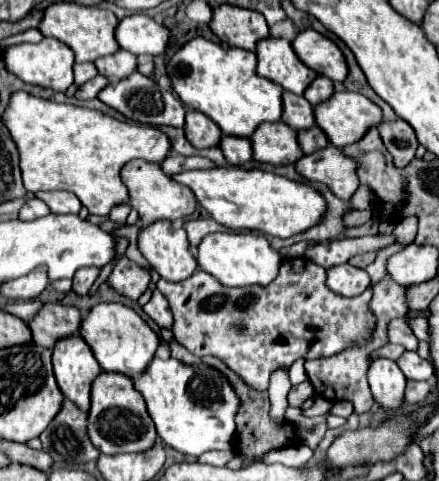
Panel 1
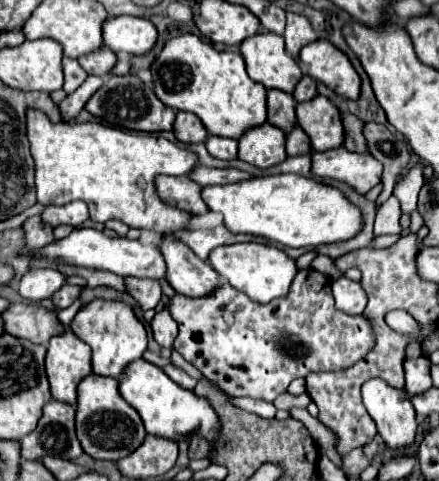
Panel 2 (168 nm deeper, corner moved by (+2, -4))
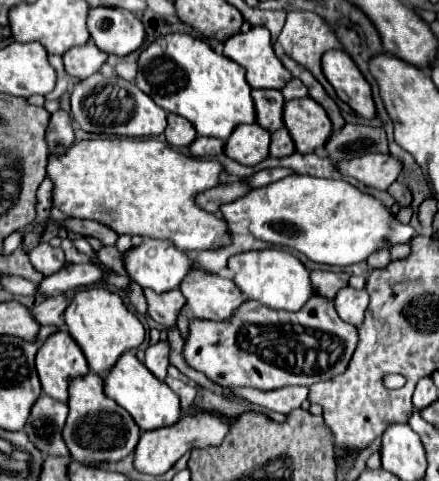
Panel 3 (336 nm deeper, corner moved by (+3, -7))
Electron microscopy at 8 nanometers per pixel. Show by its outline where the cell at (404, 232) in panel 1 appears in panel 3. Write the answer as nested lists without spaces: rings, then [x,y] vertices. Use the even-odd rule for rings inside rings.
[[[393,182],[387,192],[395,198],[395,202],[397,202],[401,208],[405,208],[405,206],[411,204],[411,194],[409,194],[409,190],[407,190],[405,186],[401,186],[399,182]]]

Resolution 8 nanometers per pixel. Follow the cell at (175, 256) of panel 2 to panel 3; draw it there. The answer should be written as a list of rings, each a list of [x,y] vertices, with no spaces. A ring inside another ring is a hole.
[[[191,268],[179,286],[187,308],[197,318],[225,320],[243,302],[241,290],[227,278],[205,268]]]

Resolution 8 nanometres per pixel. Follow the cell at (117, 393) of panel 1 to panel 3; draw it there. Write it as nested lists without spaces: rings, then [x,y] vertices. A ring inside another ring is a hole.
[[[93,372],[71,380],[69,384],[69,416],[63,430],[65,444],[73,460],[81,464],[101,464],[101,462],[119,462],[129,456],[139,442],[139,426],[115,400],[107,398],[103,392],[103,378]]]

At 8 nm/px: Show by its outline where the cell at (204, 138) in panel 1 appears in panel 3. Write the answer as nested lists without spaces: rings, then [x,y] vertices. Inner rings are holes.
[[[169,114],[165,136],[167,136],[167,142],[171,146],[191,146],[191,142],[197,138],[197,132],[189,124],[189,120],[183,120],[181,116]]]

